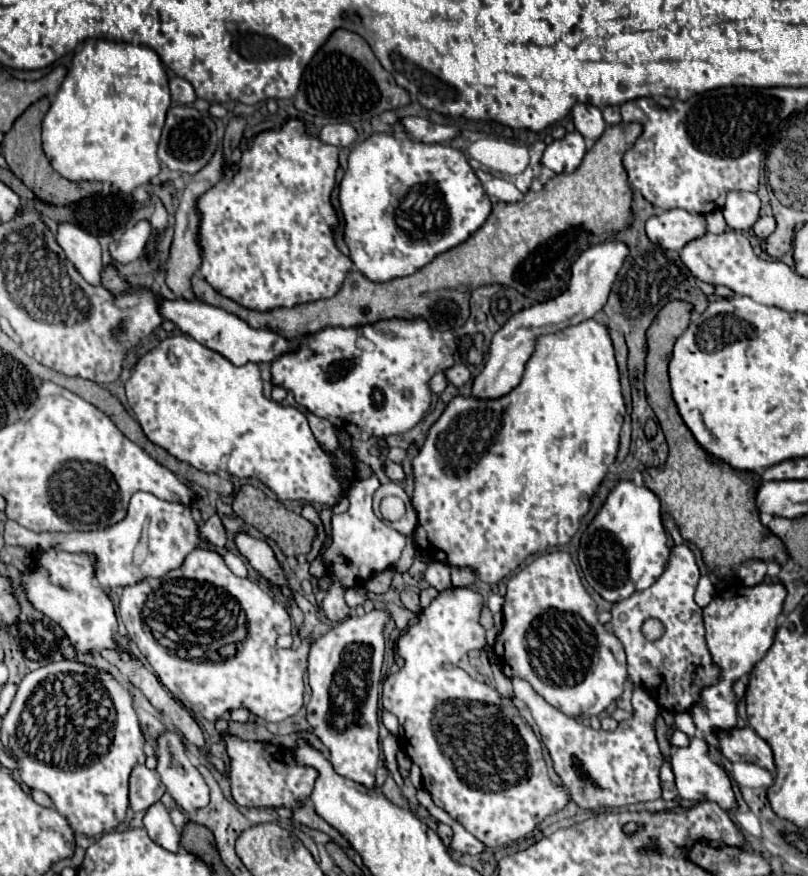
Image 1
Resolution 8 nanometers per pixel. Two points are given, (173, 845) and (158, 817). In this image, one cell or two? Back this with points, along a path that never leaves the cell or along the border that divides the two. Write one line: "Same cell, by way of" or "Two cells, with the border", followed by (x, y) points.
Same cell, by way of (167, 831)

